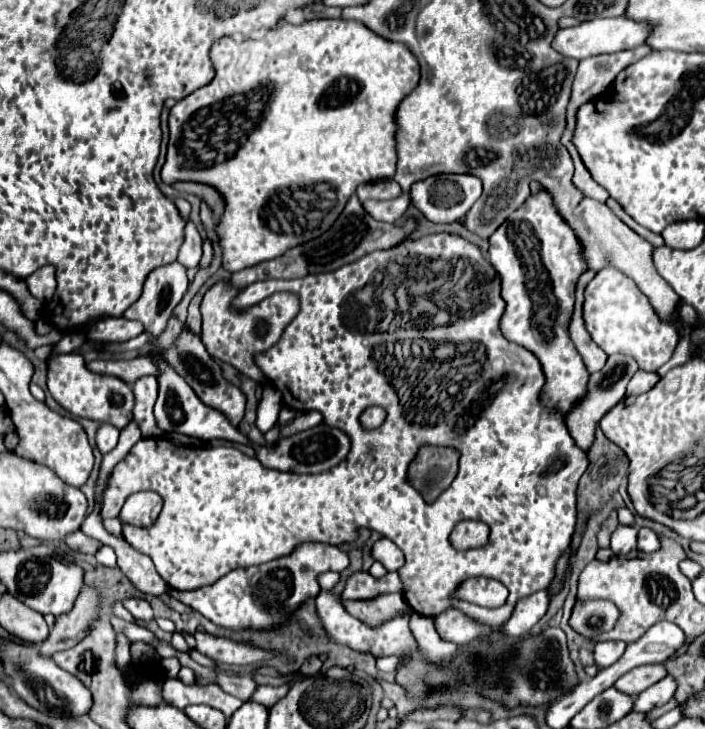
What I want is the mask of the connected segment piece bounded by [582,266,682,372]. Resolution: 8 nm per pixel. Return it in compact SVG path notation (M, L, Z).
M606 266L596 272L584 290L582 318L586 322L586 330L606 354L634 356L642 370L656 372L670 360L678 346L680 332L676 322L680 318L680 306L682 302L678 302L672 318L658 318L654 306L650 306L648 298L638 290L638 286L634 286L634 280L626 278L620 270L614 270L614 266Z

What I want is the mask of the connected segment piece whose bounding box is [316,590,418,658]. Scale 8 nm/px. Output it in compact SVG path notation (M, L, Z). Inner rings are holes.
M324 590L316 596L316 612L318 612L318 618L320 618L320 624L324 628L324 632L328 634L328 638L336 644L342 644L342 646L348 646L356 652L366 652L366 654L372 654L374 658L380 658L380 656L390 656L390 654L396 654L396 656L404 656L408 652L414 652L418 648L418 642L410 630L409 620L411 613L399 615L392 619L390 622L386 622L378 628L372 628L372 626L366 626L364 622L360 622L358 618L350 616L342 602L340 602L340 596L332 594L330 590Z

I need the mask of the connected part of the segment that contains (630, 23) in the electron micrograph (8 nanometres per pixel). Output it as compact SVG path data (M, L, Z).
M620 16L620 18L594 18L594 20L578 24L578 26L558 30L552 46L554 46L554 50L562 52L568 58L582 60L582 58L596 56L596 54L610 54L610 52L618 52L618 50L626 50L626 48L636 48L648 38L648 32L650 32L650 28L644 22L634 22L634 20L628 20L624 16Z

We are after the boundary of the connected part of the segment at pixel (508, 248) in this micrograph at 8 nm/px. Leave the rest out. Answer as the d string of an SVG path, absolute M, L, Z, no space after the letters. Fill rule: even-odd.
M546 191L532 194L530 200L490 236L488 260L502 278L502 298L506 300L502 316L504 336L538 356L546 376L542 390L544 404L558 406L566 414L570 406L584 396L590 376L568 338L574 286L586 266L582 264L580 246L570 226L554 206L542 206L542 202L553 200Z

